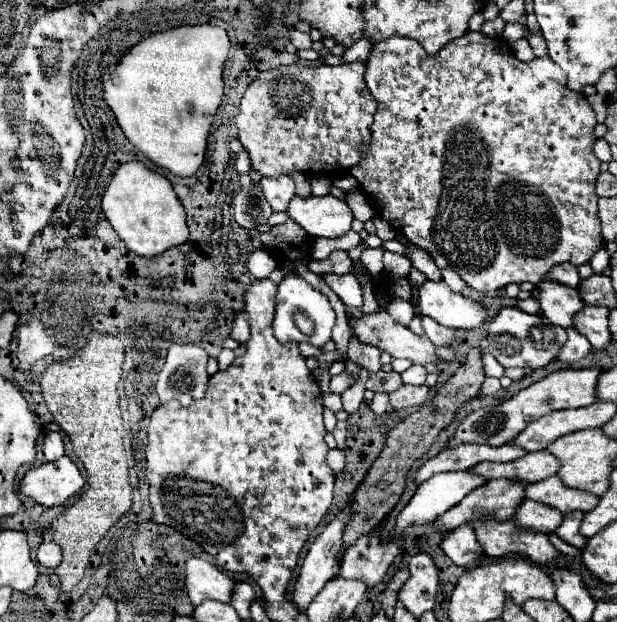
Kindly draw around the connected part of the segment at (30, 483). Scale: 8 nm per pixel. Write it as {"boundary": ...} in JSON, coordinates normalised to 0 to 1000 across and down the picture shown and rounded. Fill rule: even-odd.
{"boundary":[[[99,735],[44,757],[31,777],[31,789],[66,812],[86,815],[105,812],[125,789],[131,789],[135,777],[125,748],[112,735]]]}

